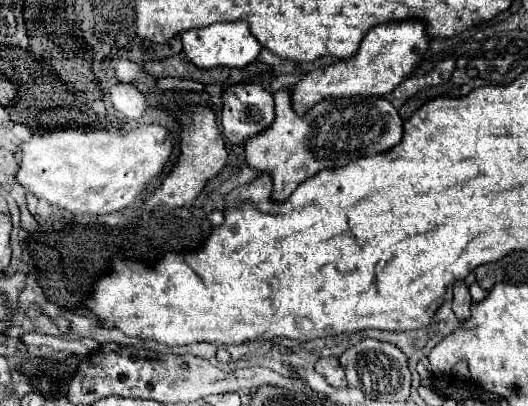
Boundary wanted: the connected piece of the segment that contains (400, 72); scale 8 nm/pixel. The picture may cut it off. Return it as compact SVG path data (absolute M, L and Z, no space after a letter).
M398 21L372 27L354 57L336 61L328 67L308 73L302 81L292 85L292 103L298 115L304 115L324 97L350 97L350 95L386 95L392 93L424 59L430 47L430 37L424 21Z

